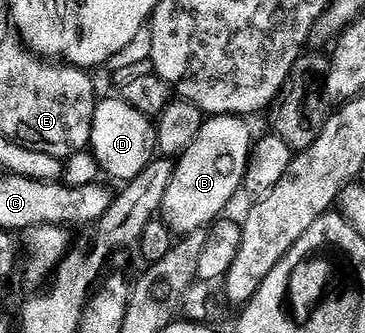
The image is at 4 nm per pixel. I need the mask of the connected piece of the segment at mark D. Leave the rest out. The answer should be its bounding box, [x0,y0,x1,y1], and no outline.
[89,99,155,181]

